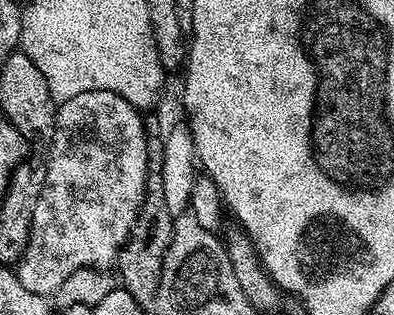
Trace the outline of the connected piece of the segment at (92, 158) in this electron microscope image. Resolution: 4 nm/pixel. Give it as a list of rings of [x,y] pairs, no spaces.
[[[88,90],[84,94],[76,94],[76,98],[68,98],[57,105],[54,114],[54,136],[48,145],[50,157],[44,160],[47,168],[47,178],[44,188],[36,201],[36,208],[32,212],[30,226],[30,240],[27,243],[25,255],[16,265],[16,275],[21,284],[28,290],[32,290],[37,296],[49,297],[72,274],[81,268],[109,269],[110,263],[119,259],[120,253],[126,247],[134,231],[134,223],[138,220],[138,212],[142,209],[142,203],[146,197],[146,179],[151,172],[150,149],[151,141],[146,141],[146,128],[142,125],[143,113],[133,108],[120,94],[112,94],[108,90]]]

